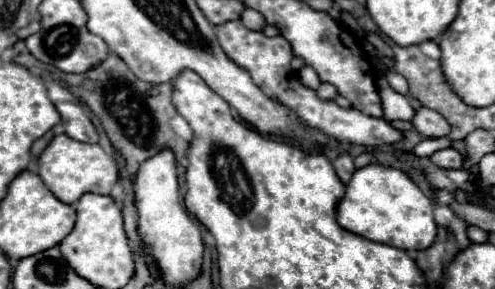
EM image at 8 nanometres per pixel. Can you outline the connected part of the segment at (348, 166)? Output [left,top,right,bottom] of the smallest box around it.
[333,153,355,183]

